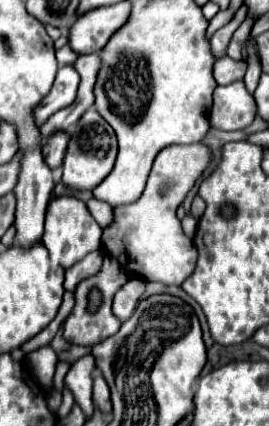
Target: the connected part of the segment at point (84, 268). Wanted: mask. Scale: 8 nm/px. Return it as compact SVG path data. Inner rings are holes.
M88 253L82 261L78 261L76 265L72 265L70 269L66 269L64 289L66 289L66 291L74 291L74 287L76 287L82 279L98 273L98 269L100 269L100 265L102 265L102 259L104 259L104 253Z

